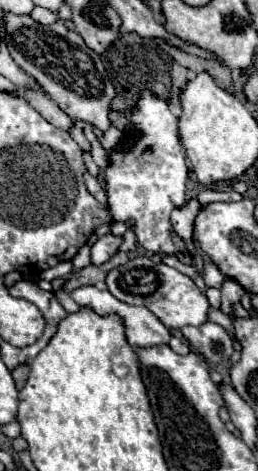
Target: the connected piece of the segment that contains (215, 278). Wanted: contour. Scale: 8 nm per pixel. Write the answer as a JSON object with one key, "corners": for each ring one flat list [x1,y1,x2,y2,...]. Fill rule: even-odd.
{"corners":[[215,263,203,265,203,279,205,279,207,287,221,287,223,285,223,273,215,267]]}

